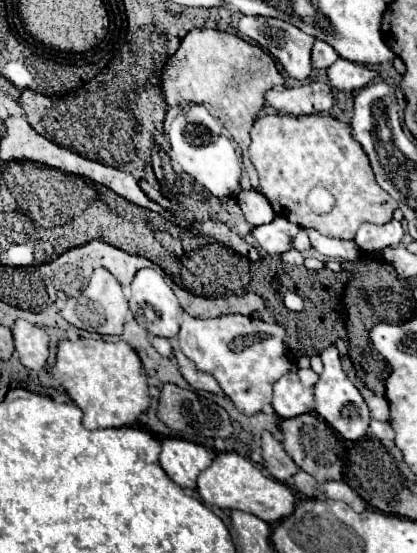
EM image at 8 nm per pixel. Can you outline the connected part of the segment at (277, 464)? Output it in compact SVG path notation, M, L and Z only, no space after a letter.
M262 432L262 456L266 470L280 482L286 482L298 472L294 460L284 452L282 444L276 442L270 432Z

